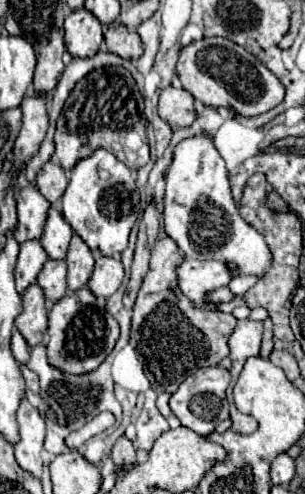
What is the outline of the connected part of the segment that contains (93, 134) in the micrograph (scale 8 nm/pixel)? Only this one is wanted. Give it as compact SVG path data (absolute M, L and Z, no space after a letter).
M104 66L88 72L76 82L62 114L56 120L56 160L64 170L70 170L80 158L104 146L130 170L138 170L148 162L148 140L144 120L142 94L132 74L122 66Z

